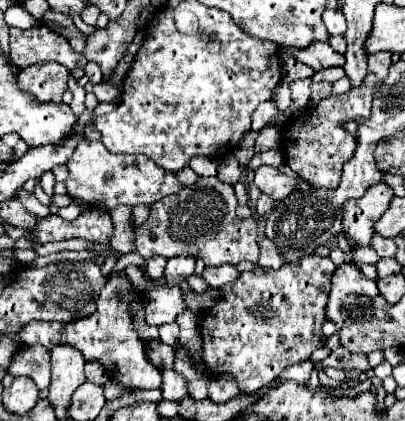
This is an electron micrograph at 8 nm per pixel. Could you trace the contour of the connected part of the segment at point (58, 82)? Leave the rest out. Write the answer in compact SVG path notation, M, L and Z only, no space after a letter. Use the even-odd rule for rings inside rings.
M36 63L20 71L18 85L22 91L34 95L40 103L58 103L62 101L66 87L66 81L70 77L70 71L58 63Z

